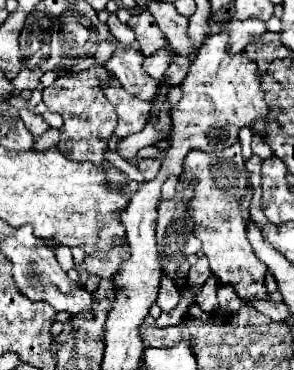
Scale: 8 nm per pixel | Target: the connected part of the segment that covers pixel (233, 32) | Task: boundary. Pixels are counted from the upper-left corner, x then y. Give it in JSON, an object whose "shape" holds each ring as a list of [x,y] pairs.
{"shape":[[[231,20],[227,24],[227,32],[229,32],[229,52],[237,54],[243,50],[243,46],[247,44],[247,40],[253,34],[265,34],[265,24],[259,20]]]}

